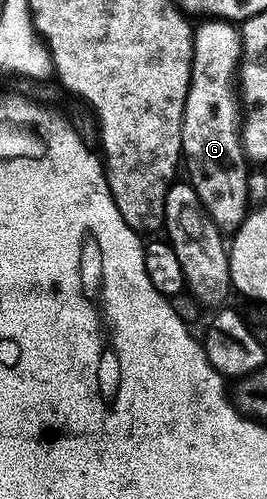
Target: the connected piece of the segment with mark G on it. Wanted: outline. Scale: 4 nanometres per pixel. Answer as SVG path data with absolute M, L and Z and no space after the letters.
M204 20L195 27L192 36L192 71L186 92L182 116L182 158L188 162L190 184L198 192L206 212L221 231L232 232L244 221L250 207L247 200L247 178L250 171L240 145L242 112L238 110L238 92L234 81L240 62L240 32L233 23L223 20Z

